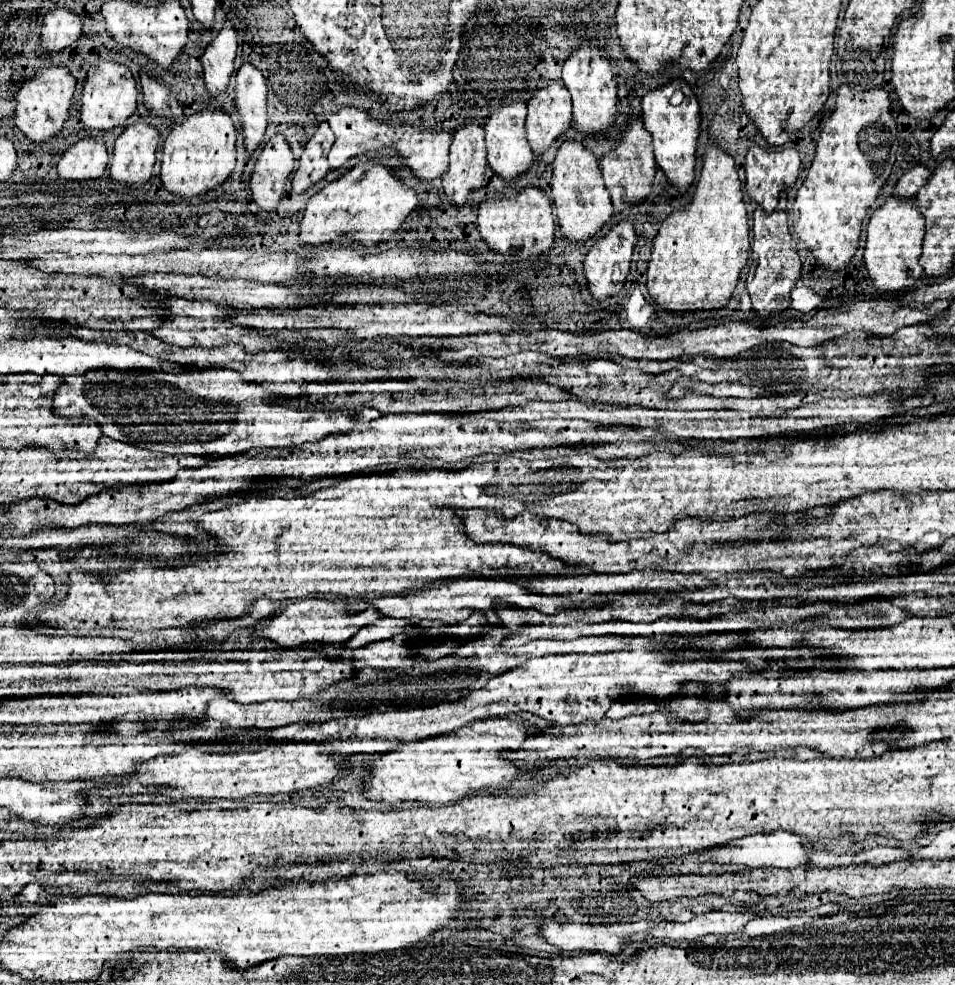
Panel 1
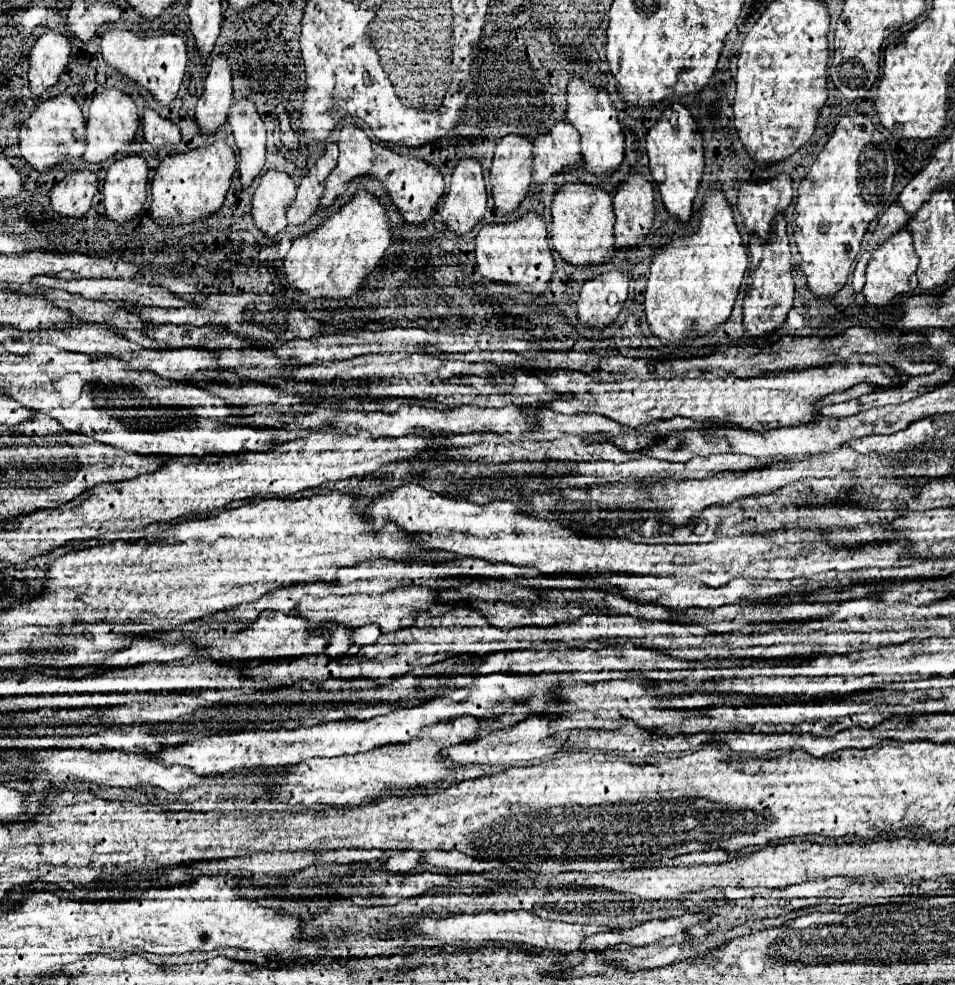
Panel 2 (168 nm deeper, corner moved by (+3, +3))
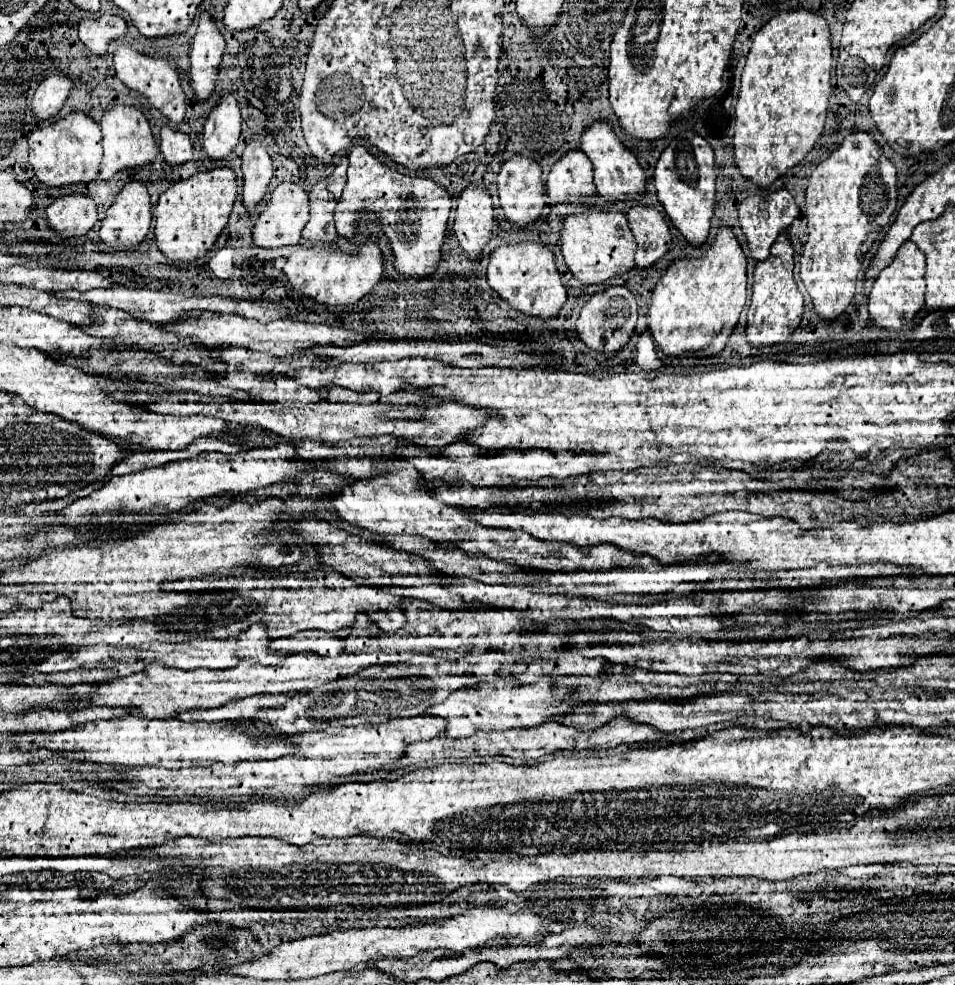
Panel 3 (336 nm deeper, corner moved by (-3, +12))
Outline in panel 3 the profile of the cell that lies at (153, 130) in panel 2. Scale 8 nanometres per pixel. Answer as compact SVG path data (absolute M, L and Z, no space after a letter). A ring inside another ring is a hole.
M162 127L160 131L160 151L164 161L170 165L184 165L192 161L190 137L184 133L174 133L170 127Z

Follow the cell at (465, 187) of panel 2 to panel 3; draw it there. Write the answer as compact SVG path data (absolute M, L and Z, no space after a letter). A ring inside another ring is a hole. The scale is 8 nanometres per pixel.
M470 185L458 197L454 233L470 261L478 261L492 237L492 199L484 187Z

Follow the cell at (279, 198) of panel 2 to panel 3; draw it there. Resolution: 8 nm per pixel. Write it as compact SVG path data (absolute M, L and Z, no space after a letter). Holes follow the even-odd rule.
M294 183L278 185L272 191L270 201L264 205L264 211L260 213L260 217L252 229L254 245L264 247L264 249L274 249L274 247L286 247L286 245L302 243L302 229L308 223L308 215L310 215L308 193Z

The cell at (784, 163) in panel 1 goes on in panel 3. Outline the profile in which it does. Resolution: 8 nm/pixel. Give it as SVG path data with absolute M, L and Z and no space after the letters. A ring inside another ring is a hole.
M784 189L782 191L774 191L768 197L750 195L750 197L746 197L740 203L740 207L738 207L738 221L740 221L740 227L742 227L744 235L746 235L746 241L748 241L748 247L750 247L750 253L752 253L754 261L764 261L770 255L772 243L776 241L776 237L780 233L788 231L788 227L798 217L798 213L800 211L796 207L794 197L788 191L784 191Z

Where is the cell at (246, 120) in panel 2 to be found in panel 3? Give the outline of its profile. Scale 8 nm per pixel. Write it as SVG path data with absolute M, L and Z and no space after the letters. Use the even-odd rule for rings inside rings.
M250 141L242 153L242 203L246 213L254 213L264 201L268 183L272 179L272 159L264 145Z

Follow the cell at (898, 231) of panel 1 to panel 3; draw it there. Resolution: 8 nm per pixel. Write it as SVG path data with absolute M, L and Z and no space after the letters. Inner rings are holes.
M906 241L900 247L892 265L880 273L880 277L872 287L868 301L868 319L880 329L902 329L904 325L914 327L914 317L924 309L924 293L926 293L924 271L926 271L924 253L912 241Z

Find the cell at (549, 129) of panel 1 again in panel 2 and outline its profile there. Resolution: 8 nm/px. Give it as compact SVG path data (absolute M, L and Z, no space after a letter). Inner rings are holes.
M556 120L548 132L532 140L532 182L544 184L552 174L578 164L580 136L568 120Z

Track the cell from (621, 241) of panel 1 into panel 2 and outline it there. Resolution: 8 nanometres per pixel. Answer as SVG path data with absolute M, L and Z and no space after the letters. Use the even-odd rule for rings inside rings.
M620 270L594 276L582 284L578 298L578 318L586 326L604 328L614 322L628 296L628 276Z

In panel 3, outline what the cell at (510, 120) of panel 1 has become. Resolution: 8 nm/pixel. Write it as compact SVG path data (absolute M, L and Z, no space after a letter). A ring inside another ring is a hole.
M514 155L510 161L506 161L498 173L498 197L500 197L500 207L504 209L506 221L510 225L524 229L524 227L532 225L534 221L538 221L542 217L542 207L546 205L540 165L522 155Z

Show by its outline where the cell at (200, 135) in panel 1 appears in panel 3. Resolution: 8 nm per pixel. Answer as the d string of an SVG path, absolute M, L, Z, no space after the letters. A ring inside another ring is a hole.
M216 167L186 181L172 183L168 191L160 195L160 201L154 209L154 239L158 243L158 249L170 261L180 265L190 265L200 259L222 235L222 229L226 227L232 205L236 201L236 189L236 175L230 167Z

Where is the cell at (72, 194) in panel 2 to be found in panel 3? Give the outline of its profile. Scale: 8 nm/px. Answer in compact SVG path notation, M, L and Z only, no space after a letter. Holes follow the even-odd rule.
M66 195L46 209L46 217L48 227L60 233L60 239L80 239L96 223L96 205L86 195Z

